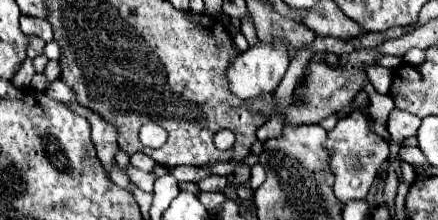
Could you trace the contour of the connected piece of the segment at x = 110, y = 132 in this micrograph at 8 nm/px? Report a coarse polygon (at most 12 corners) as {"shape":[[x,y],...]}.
{"shape":[[68,101],[68,109],[88,117],[92,143],[106,175],[118,151],[116,129],[98,113]]}

